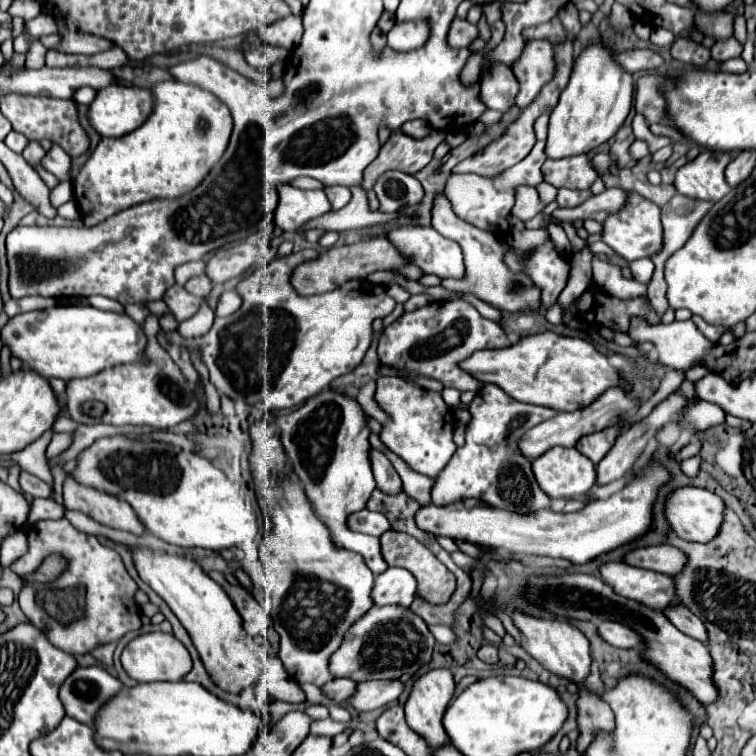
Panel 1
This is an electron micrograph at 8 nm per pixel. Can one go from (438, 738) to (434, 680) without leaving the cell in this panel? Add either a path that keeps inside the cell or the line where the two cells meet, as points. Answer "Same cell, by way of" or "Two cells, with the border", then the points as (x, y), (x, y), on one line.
Same cell, by way of (429, 709)

